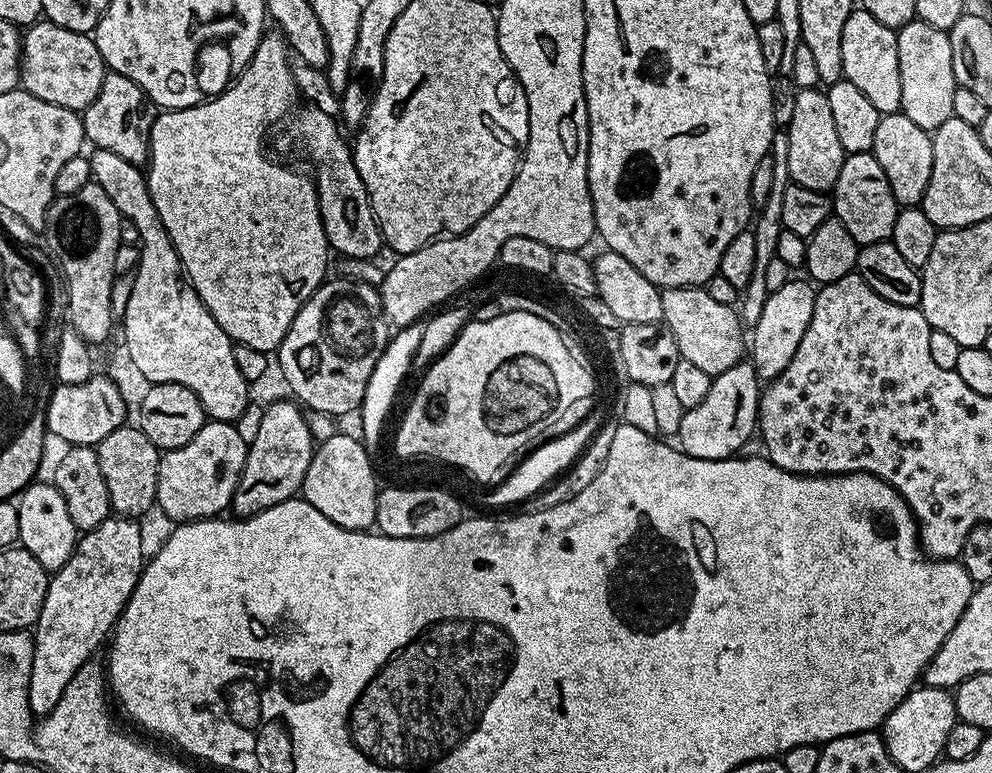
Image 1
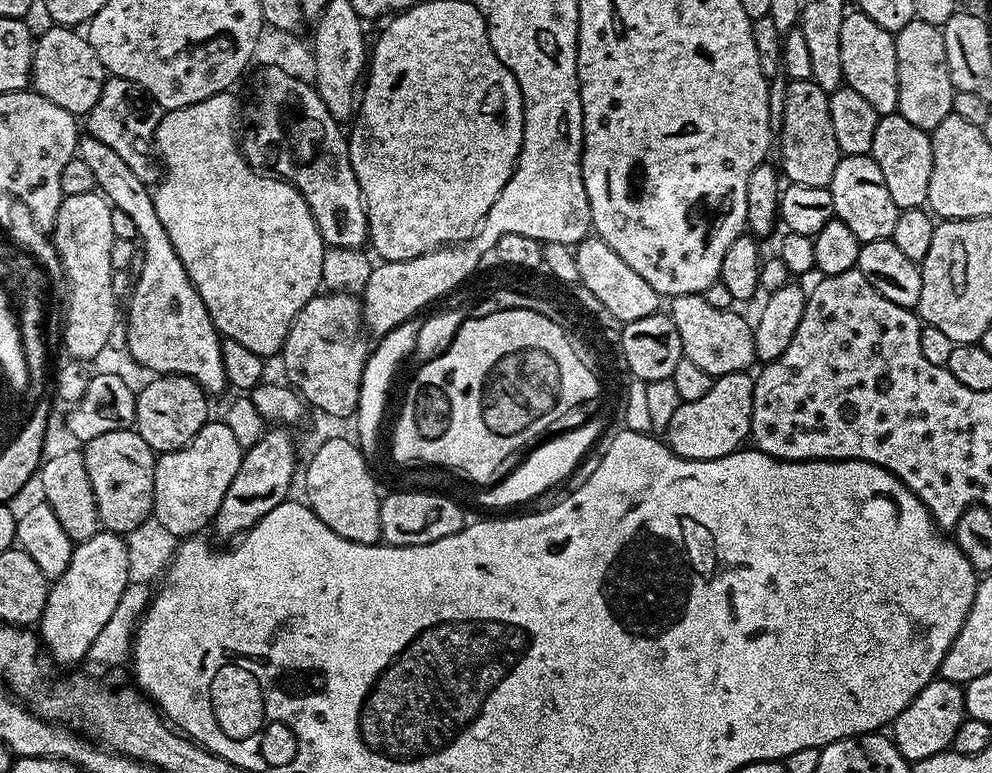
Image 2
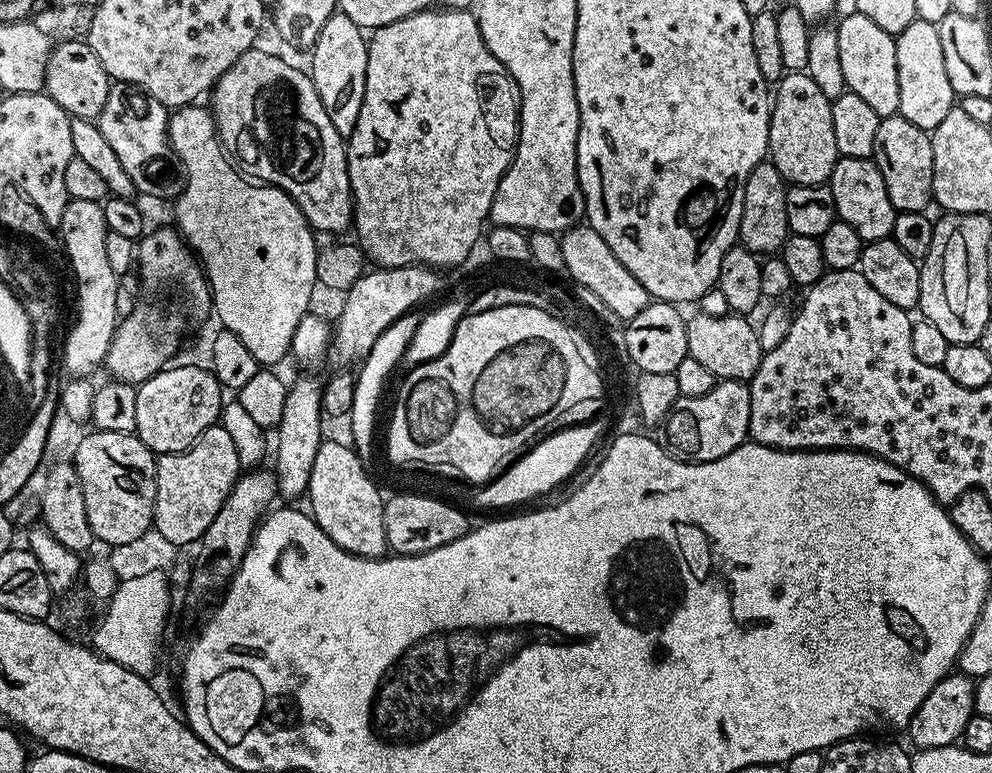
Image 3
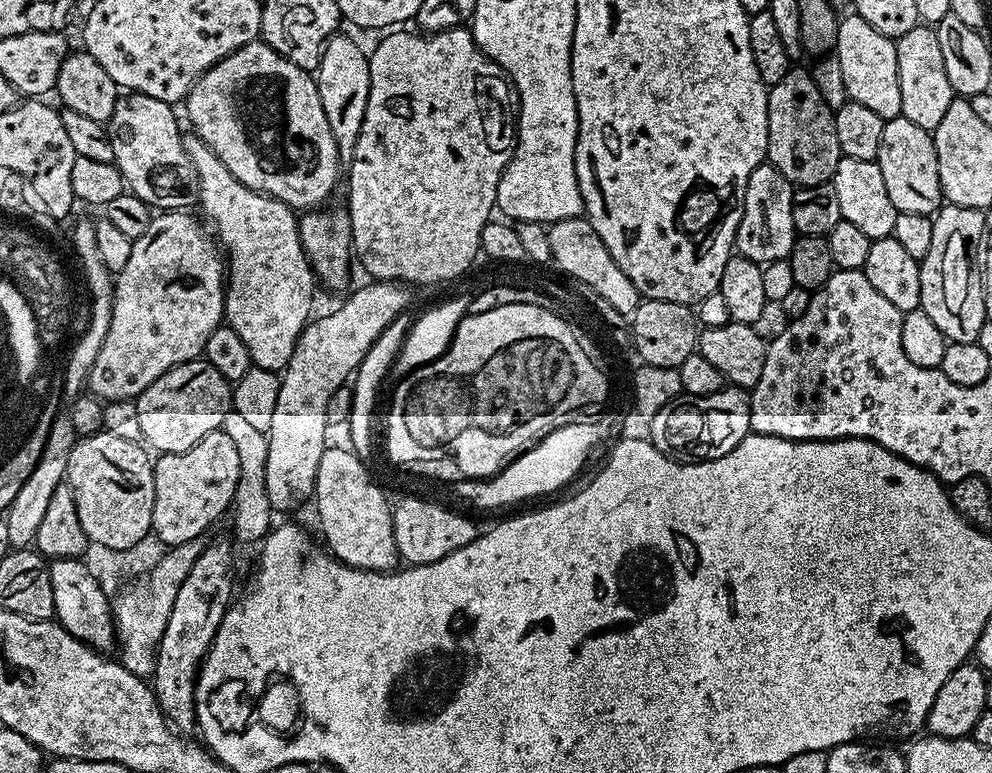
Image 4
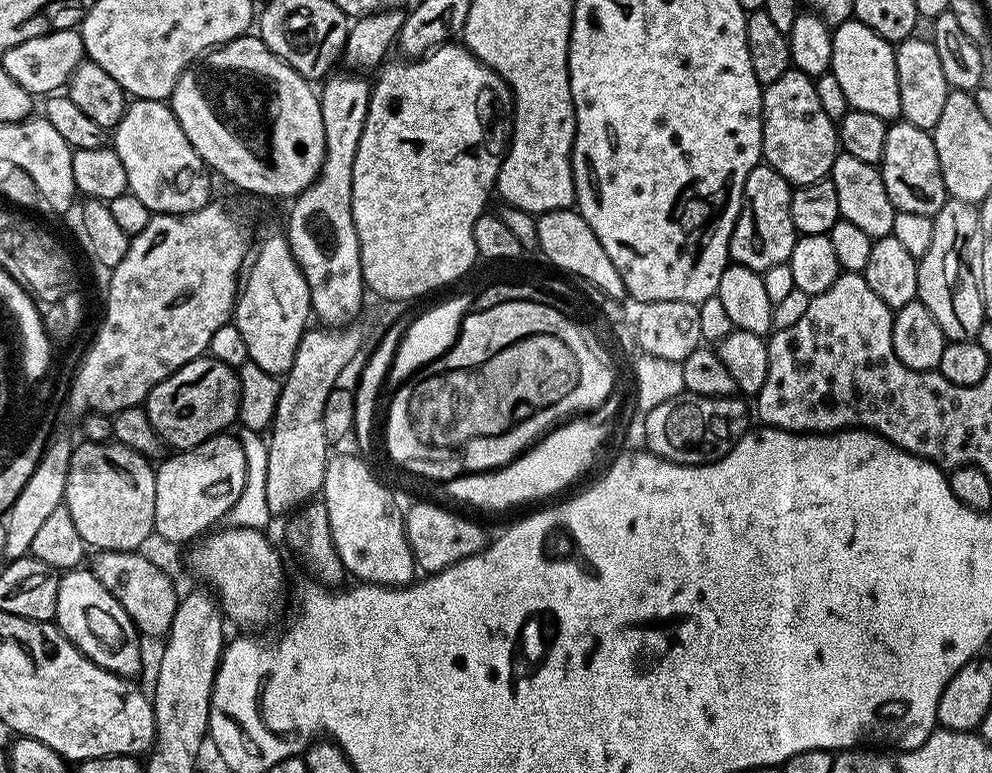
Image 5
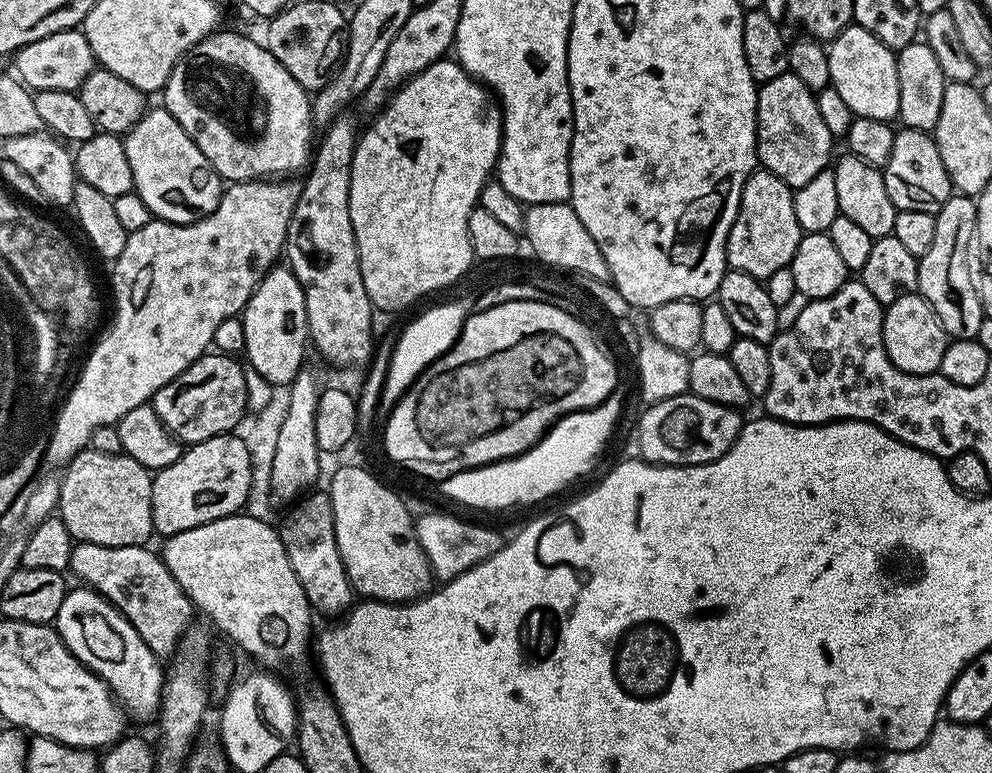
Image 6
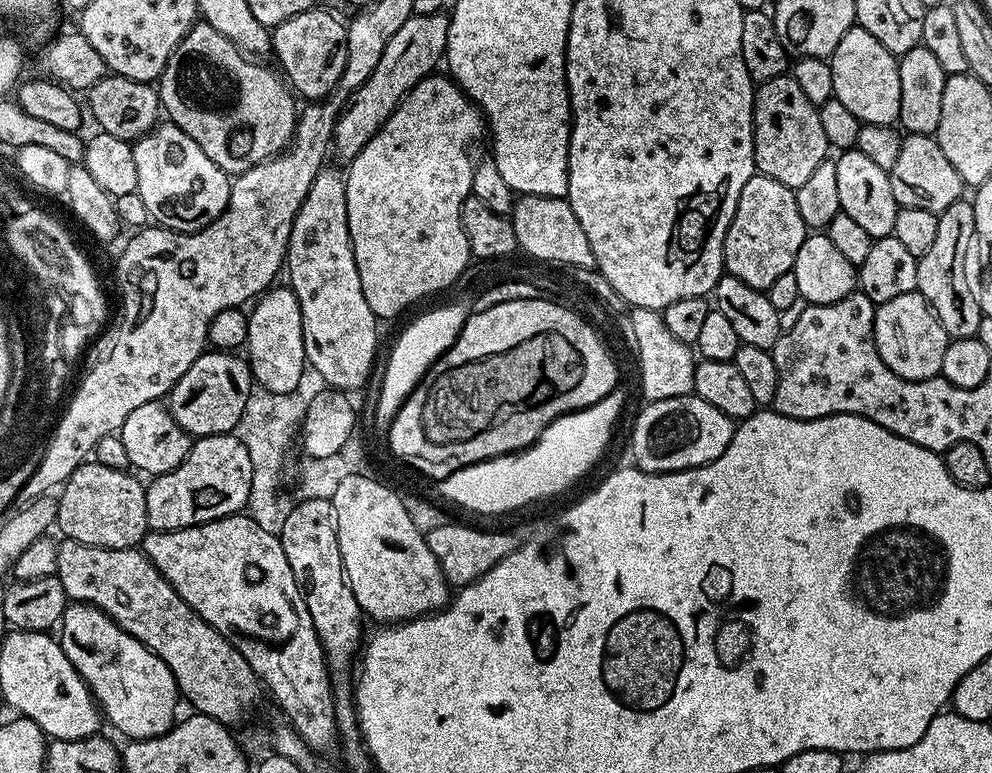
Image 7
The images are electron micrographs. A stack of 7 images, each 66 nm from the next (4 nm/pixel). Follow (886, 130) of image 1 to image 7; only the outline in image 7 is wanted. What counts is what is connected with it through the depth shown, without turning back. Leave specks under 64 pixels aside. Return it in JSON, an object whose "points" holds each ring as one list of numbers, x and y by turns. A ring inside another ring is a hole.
{"points":[[905,135,902,150,899,151,898,159,888,177,896,203,902,208,930,210,939,214,948,209,954,201,961,199,966,191,963,178,958,174,958,170,954,170,954,166,950,166,946,154,942,154,942,146,938,146,935,135]]}

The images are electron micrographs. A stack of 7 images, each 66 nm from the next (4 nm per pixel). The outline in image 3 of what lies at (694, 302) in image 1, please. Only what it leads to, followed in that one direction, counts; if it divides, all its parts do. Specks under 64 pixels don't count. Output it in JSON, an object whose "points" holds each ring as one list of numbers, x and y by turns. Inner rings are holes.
{"points":[[696,314,688,320,688,329,686,330,686,346,689,356,698,361,710,374,716,376,717,381,738,380,741,382,751,381,753,374,758,370,758,366,764,357,764,347,760,345,760,333,755,323,751,324,751,319,745,318,740,314,729,314,722,318,710,318,703,314]]}

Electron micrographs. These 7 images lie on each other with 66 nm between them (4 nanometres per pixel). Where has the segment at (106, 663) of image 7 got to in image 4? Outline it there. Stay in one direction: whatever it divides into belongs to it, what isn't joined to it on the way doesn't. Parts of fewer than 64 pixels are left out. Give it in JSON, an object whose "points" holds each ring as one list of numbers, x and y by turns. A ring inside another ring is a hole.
{"points":[[54,560,48,564,50,582,54,590,55,619,74,638,89,648,105,650,117,643,113,625,113,601,102,586,86,570,82,560]]}

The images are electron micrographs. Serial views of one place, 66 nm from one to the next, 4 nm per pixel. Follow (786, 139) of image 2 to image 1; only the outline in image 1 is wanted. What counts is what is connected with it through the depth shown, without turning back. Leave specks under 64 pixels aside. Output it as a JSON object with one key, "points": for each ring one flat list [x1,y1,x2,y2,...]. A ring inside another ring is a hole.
{"points":[[819,87,801,88,797,91,794,114,791,115,788,132,789,181,798,186,806,186,806,190,831,193,838,182,838,174,842,170,846,153,842,142,838,139,838,130,834,126,827,91]]}

